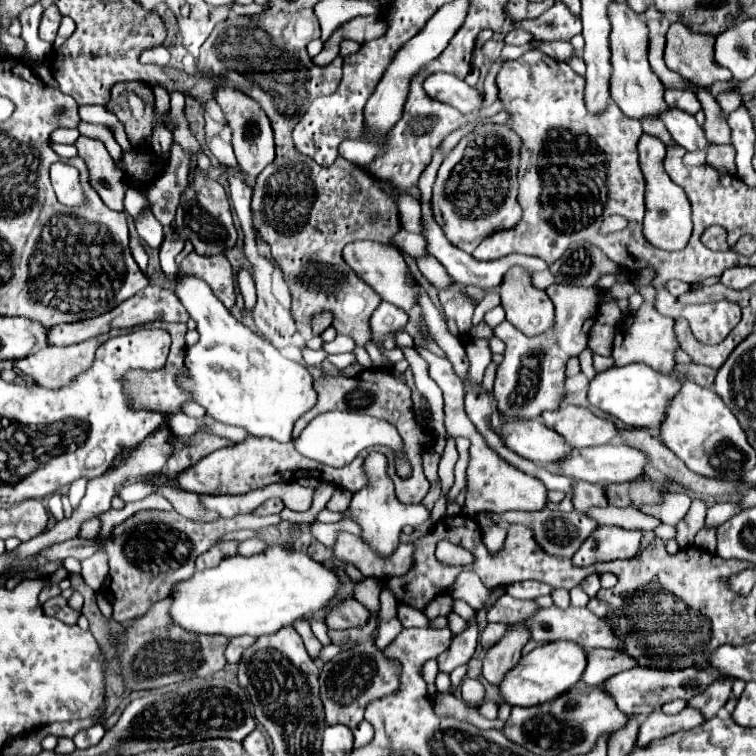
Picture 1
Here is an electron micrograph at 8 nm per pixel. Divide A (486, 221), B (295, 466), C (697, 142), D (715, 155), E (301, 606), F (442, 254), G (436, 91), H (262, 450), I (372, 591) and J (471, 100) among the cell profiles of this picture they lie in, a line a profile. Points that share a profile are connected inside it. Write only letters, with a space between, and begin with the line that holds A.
A
B H
C
D
E
F
G J
I

